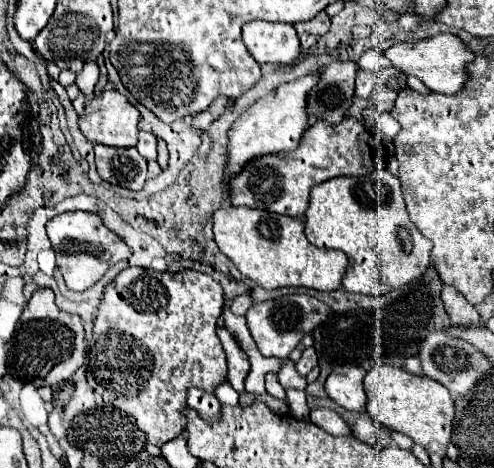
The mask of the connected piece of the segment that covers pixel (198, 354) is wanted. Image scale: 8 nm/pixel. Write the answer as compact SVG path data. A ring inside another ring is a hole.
M128 267L104 287L104 295L94 319L94 333L88 343L86 377L90 387L112 405L136 419L136 427L146 435L146 441L162 447L166 441L180 435L186 427L186 417L180 413L186 405L188 387L200 387L208 393L226 379L226 355L216 335L216 319L224 305L222 287L204 273L184 269L178 273L160 273L144 267ZM120 351L138 351L138 359L120 359Z

